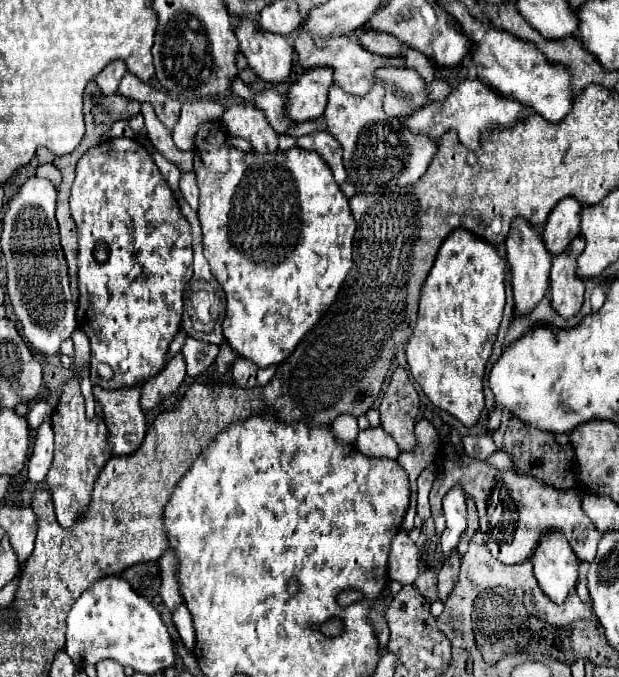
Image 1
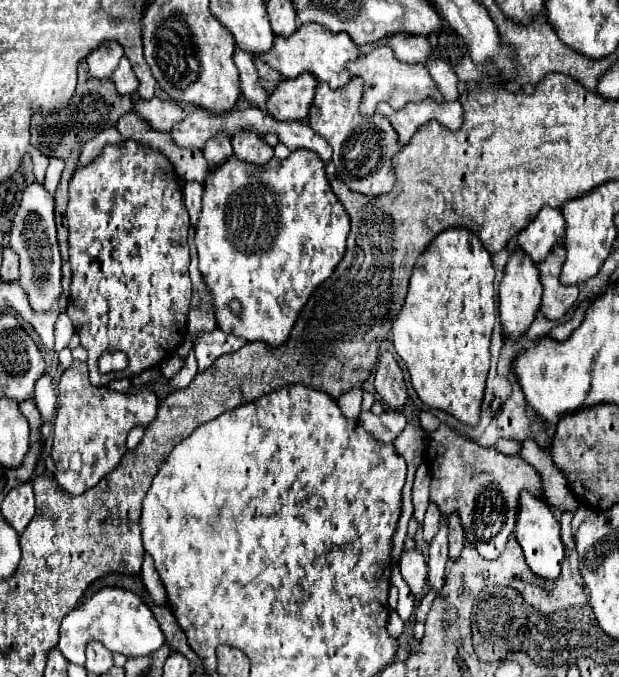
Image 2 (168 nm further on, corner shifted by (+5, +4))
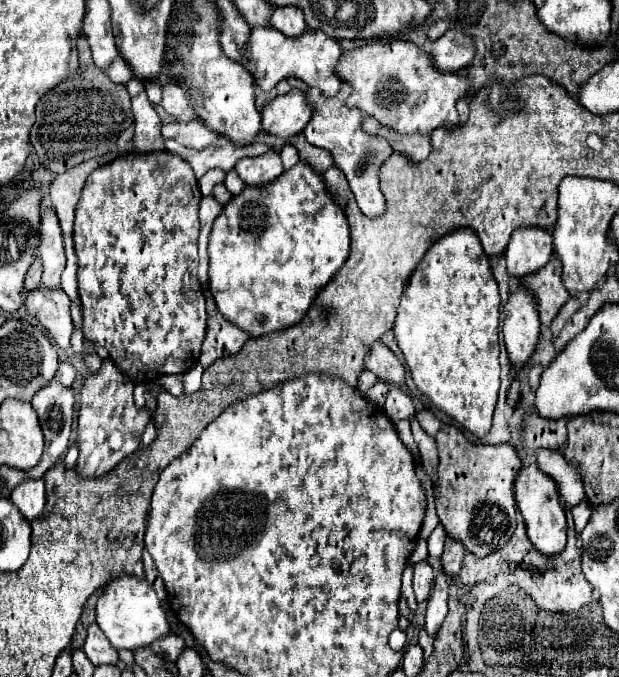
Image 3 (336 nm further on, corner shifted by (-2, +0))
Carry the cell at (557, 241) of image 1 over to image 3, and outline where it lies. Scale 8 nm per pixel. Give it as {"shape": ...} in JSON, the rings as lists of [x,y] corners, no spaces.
{"shape":[[[518,228],[506,248],[508,274],[522,278],[540,270],[552,256],[552,232],[540,228]]]}

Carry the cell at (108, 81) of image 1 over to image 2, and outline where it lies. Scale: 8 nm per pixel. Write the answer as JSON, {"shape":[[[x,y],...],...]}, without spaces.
{"shape":[[[117,42],[103,44],[99,52],[93,52],[87,56],[91,76],[97,80],[109,80],[121,58],[123,58],[123,48]]]}

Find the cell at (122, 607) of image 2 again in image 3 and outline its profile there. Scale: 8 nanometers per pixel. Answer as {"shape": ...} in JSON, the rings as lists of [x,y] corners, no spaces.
{"shape":[[[130,574],[112,578],[106,584],[106,590],[96,602],[96,622],[114,648],[128,648],[128,650],[152,644],[156,638],[170,632],[166,614],[160,606],[160,600],[156,598],[156,592],[144,578],[136,578]]]}

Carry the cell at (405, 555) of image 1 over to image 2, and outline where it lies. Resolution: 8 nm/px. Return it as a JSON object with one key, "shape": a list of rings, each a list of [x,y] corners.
{"shape":[[[413,548],[413,550],[405,550],[399,558],[399,570],[403,580],[407,582],[409,590],[417,596],[419,592],[423,592],[425,586],[425,578],[427,578],[427,562],[423,558],[423,554]]]}

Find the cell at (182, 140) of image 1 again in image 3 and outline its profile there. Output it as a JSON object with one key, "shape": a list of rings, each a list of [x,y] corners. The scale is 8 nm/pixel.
{"shape":[[[146,92],[138,94],[132,98],[132,106],[134,106],[134,126],[136,126],[136,134],[134,134],[134,146],[138,154],[150,154],[150,152],[164,152],[164,138],[160,134],[162,122],[154,110],[154,106],[150,104]]]}

